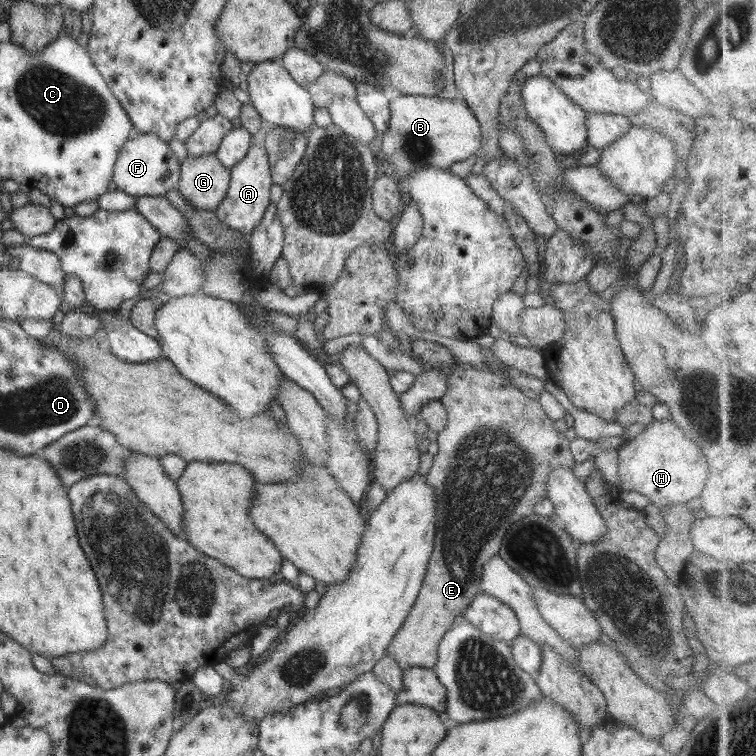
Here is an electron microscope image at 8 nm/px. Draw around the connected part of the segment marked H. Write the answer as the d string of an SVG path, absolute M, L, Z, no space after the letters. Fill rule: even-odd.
M671 418L652 420L635 437L621 444L617 454L621 481L619 492L633 491L642 494L657 508L678 504L695 506L706 491L708 462L705 462L704 453Z

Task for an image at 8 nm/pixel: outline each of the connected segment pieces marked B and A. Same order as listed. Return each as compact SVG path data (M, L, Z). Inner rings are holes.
M400 94L388 101L388 109L388 130L381 138L381 152L383 165L388 165L394 175L405 178L405 174L421 166L448 170L453 162L465 160L480 150L479 123L460 97L440 99Z
M261 145L250 146L247 154L230 168L230 179L223 200L214 213L222 225L239 234L249 232L259 224L265 209L269 206L269 186L272 184L267 152Z

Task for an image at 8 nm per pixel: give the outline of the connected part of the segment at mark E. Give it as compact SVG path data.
M455 364L447 376L447 389L439 398L445 409L445 428L437 432L437 453L425 474L432 489L436 513L433 551L424 572L423 582L413 607L401 628L386 648L386 656L395 660L401 670L409 666L433 668L439 641L466 606L479 593L483 564L497 555L501 540L517 520L533 514L533 506L546 497L544 481L557 465L572 470L576 463L569 452L569 441L554 427L537 399L530 399L499 372L476 366Z

